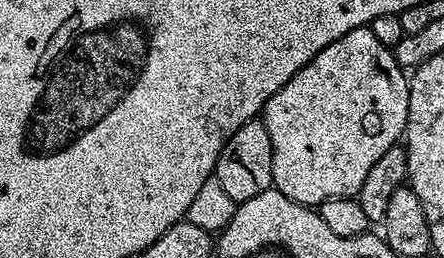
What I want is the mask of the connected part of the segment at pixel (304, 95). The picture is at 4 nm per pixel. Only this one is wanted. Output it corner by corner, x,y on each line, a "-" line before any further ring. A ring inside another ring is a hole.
368,26
356,28
331,42
291,82
265,103
263,123
271,138
273,187
291,202
316,206
327,198
356,197
371,166
404,137
409,113
409,76
397,65
394,49
383,46

